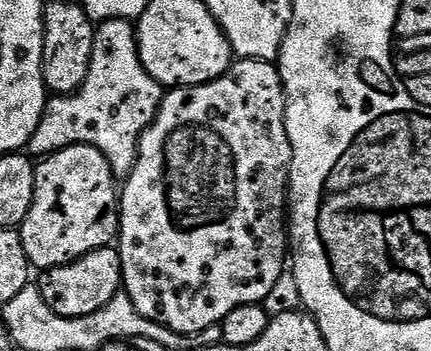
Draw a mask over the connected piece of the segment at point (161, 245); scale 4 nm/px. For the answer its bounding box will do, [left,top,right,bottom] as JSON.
[117,59,291,335]

